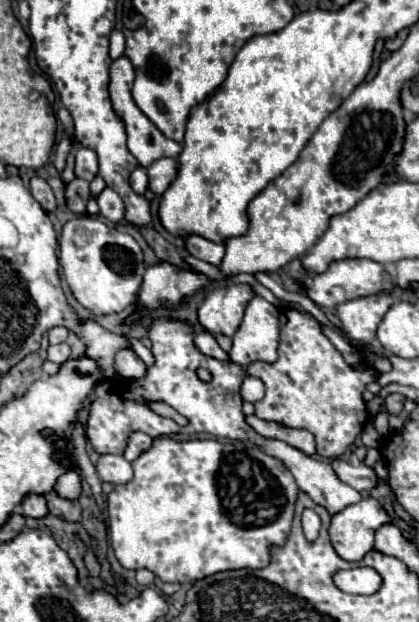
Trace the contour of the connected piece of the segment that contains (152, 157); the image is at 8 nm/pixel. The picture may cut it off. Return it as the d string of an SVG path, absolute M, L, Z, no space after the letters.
M119 57L111 63L111 83L109 83L109 95L111 95L111 103L113 109L117 113L117 117L123 121L125 131L127 131L127 147L131 151L131 155L139 161L139 165L149 167L149 163L161 159L161 157L177 157L181 153L181 145L173 139L167 139L143 113L141 109L135 105L133 97L131 97L131 85L133 85L133 65L129 63L129 59Z

